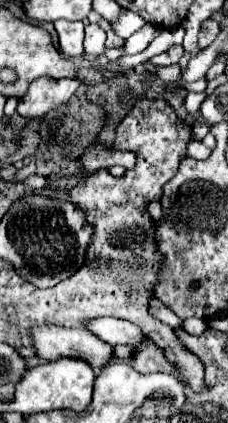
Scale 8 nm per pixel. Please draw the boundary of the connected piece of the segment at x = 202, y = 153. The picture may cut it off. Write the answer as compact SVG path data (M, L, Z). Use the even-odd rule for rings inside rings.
M191 141L187 147L187 155L191 159L207 159L211 155L211 149L205 147L201 141Z

